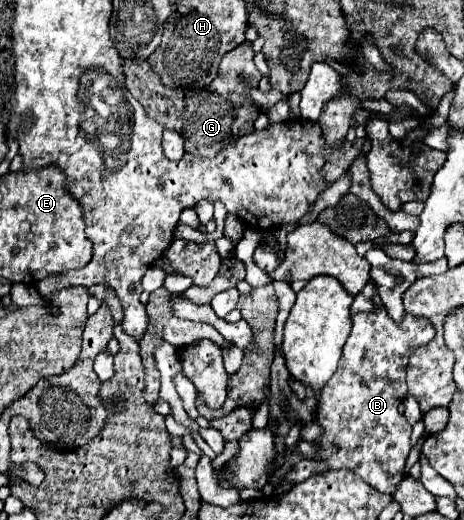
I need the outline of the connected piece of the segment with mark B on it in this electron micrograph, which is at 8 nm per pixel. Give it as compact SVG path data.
M379 310L379 314L355 314L355 318L351 320L353 330L343 346L339 368L321 390L317 420L319 426L323 426L325 434L317 440L323 446L323 454L319 454L317 460L327 460L329 470L347 468L379 492L393 494L397 482L403 480L405 458L411 450L411 424L398 411L399 404L407 396L405 366L409 358L409 348L417 344L427 344L435 336L435 328L431 326L431 322L427 322L427 318L411 318L411 314L405 314L405 320L401 324L395 324L385 310Z

